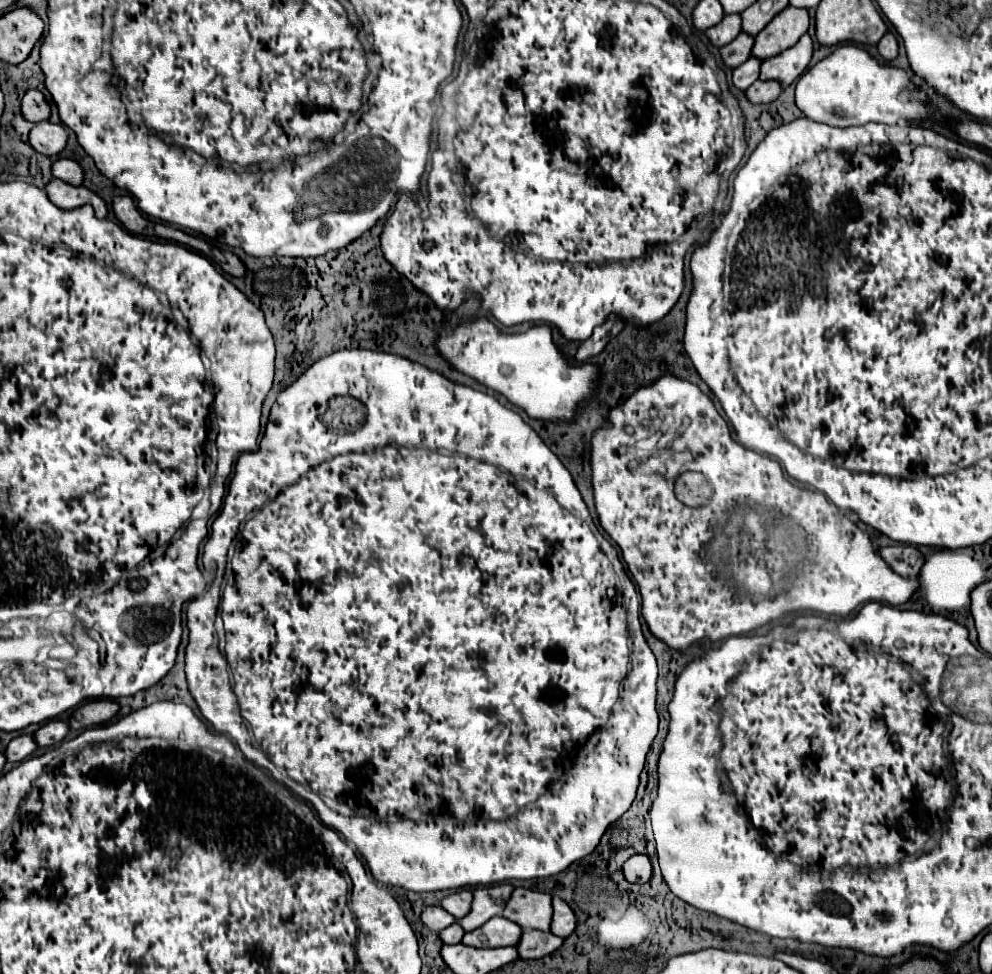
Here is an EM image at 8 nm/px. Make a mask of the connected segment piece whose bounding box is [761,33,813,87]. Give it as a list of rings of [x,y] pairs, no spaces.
[[[805,33],[797,41],[797,45],[761,63],[761,79],[777,79],[781,81],[783,87],[787,87],[789,83],[793,83],[803,75],[811,57],[813,57],[813,41]]]

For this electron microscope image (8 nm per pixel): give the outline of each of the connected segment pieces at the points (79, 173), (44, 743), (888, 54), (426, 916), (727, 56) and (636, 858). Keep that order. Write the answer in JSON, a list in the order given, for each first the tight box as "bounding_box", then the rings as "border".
[{"bounding_box":[53,159,83,185],"border":[[[59,159],[53,163],[53,175],[71,185],[83,185],[83,167],[75,159]]]},{"bounding_box":[35,719,69,747],"border":[[[57,719],[57,721],[49,721],[45,723],[41,729],[35,731],[35,741],[39,747],[51,747],[51,745],[57,745],[61,743],[67,733],[69,733],[69,723],[63,721],[63,719]]]},{"bounding_box":[877,33,899,61],"border":[[[885,33],[885,37],[881,37],[881,41],[877,43],[877,49],[879,49],[879,53],[881,53],[883,59],[893,61],[897,57],[899,43],[897,43],[897,39],[895,39],[893,33]]]},{"bounding_box":[421,905,457,933],"border":[[[433,905],[433,907],[427,907],[421,915],[423,923],[435,931],[435,933],[441,933],[443,929],[447,929],[449,925],[453,925],[457,919],[451,915],[451,913],[445,913],[445,909],[441,909],[439,905]]]},{"bounding_box":[721,33,755,69],"border":[[[741,33],[729,45],[721,47],[721,57],[723,57],[725,65],[731,67],[731,69],[735,69],[745,59],[749,59],[751,57],[751,49],[753,49],[753,41],[755,39],[749,33]]]},{"bounding_box":[623,855,653,883],"border":[[[633,855],[623,865],[623,875],[629,883],[647,883],[653,875],[651,859],[647,855]]]}]

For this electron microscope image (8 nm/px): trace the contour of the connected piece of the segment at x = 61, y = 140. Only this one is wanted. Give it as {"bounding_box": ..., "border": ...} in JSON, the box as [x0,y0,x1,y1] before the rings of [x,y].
{"bounding_box":[29,123,67,155],"border":[[[37,123],[29,133],[31,147],[41,155],[57,155],[67,145],[67,131],[61,123]]]}

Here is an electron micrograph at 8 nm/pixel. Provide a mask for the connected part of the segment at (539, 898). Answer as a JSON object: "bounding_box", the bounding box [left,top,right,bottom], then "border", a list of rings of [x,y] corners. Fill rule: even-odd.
{"bounding_box":[503,887,553,931],"border":[[[517,887],[511,899],[507,901],[503,917],[517,921],[523,929],[549,931],[549,925],[553,919],[551,895]]]}

